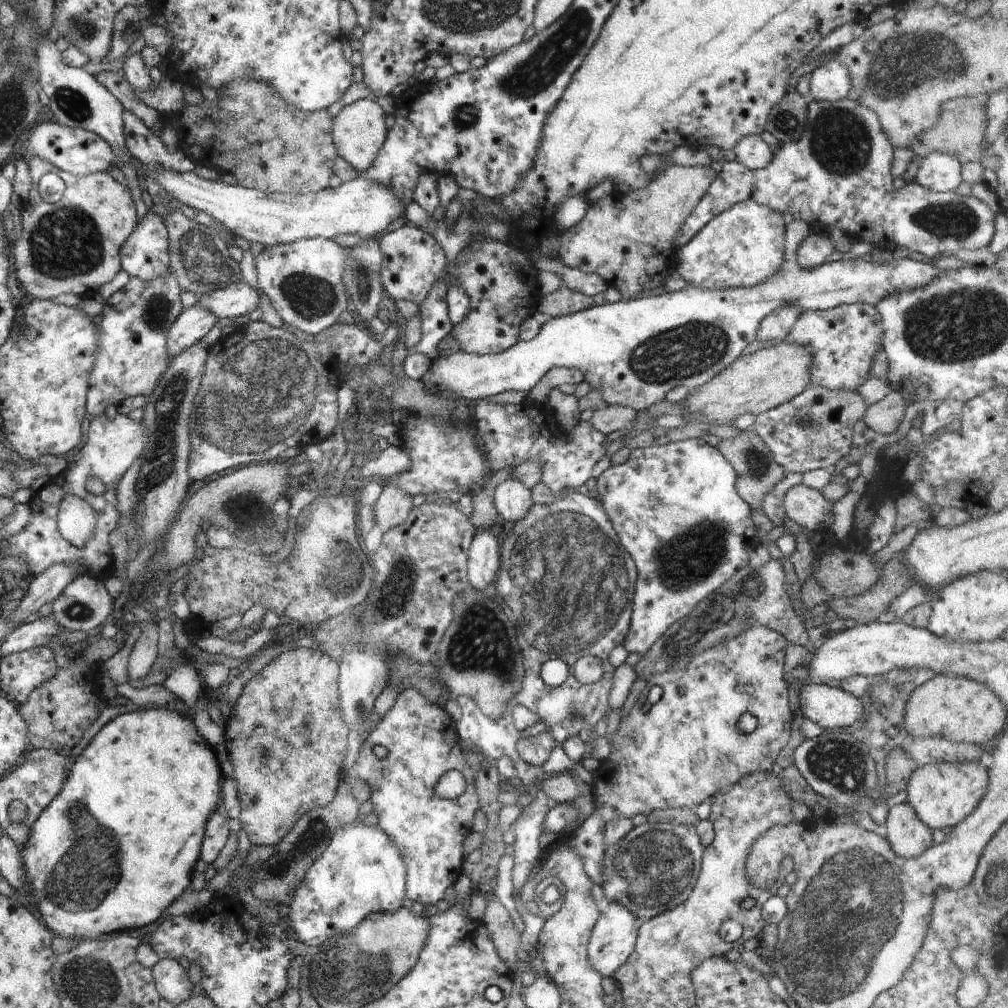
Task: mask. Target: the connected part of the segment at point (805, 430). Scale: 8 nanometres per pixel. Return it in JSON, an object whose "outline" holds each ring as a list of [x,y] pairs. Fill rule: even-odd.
{"outline":[[[808,385],[792,400],[757,414],[752,430],[764,439],[775,462],[782,466],[786,474],[803,474],[830,468],[850,452],[854,425],[863,418],[868,407],[858,391],[828,390]]]}

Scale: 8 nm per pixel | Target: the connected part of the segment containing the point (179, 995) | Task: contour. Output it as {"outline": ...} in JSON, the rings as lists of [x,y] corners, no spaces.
{"outline":[[[159,959],[151,968],[160,998],[168,1000],[175,1007],[192,996],[194,985],[188,980],[188,973],[176,959]]]}

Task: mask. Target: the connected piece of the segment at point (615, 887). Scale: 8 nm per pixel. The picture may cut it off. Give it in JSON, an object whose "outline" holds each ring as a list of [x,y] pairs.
{"outline":[[[643,823],[634,826],[624,838],[614,842],[612,846],[605,846],[604,858],[602,858],[602,889],[604,903],[616,902],[631,912],[638,921],[645,921],[662,914],[670,909],[675,909],[689,896],[700,872],[704,847],[700,837],[696,833],[695,826],[675,825],[670,823],[654,824]]]}

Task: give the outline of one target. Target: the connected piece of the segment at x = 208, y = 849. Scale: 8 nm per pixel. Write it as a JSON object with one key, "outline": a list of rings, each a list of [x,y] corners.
{"outline":[[[220,809],[212,812],[209,816],[199,856],[206,864],[212,864],[220,854],[220,850],[226,846],[226,840],[228,840],[231,831],[228,824],[229,819]]]}

